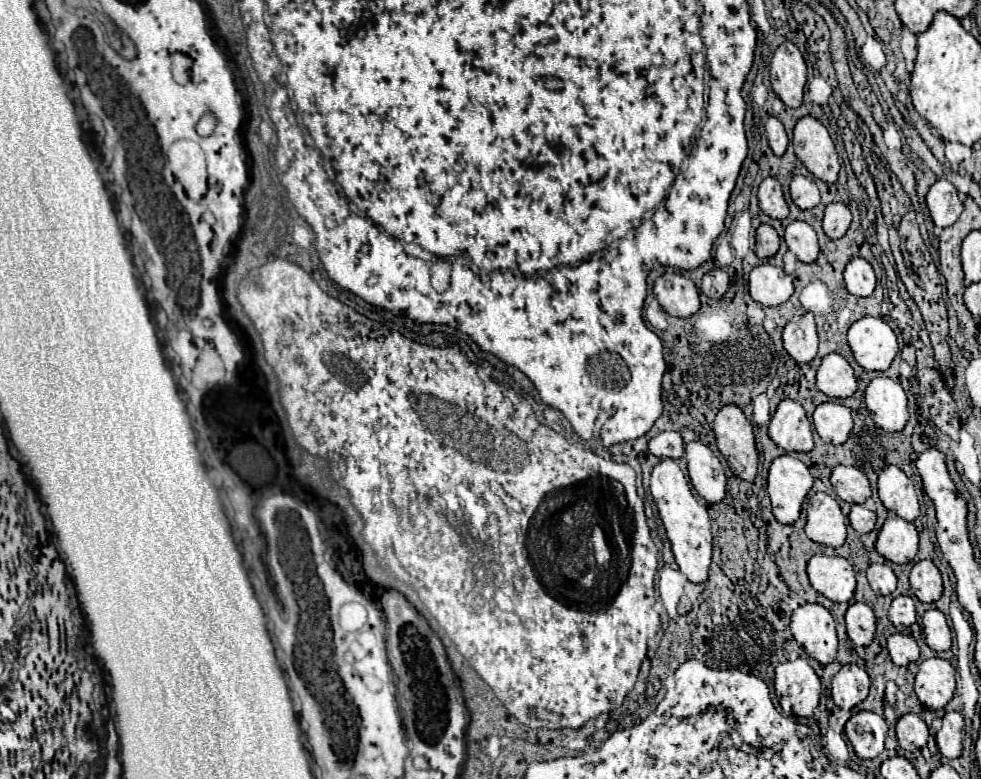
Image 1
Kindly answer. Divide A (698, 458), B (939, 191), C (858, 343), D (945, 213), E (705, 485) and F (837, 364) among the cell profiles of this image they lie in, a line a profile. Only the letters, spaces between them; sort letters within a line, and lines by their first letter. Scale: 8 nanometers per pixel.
A E
B D
C
F

